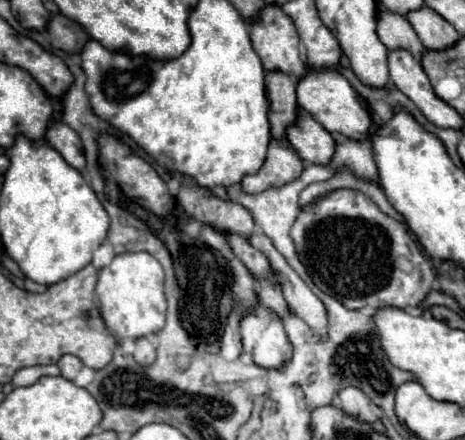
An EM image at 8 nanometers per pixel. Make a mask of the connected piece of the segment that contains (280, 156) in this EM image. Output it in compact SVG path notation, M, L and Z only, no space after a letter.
M272 139L260 171L254 175L246 175L240 187L246 193L260 193L268 187L280 187L296 179L302 173L302 167L302 159L290 145L282 143L282 139Z

